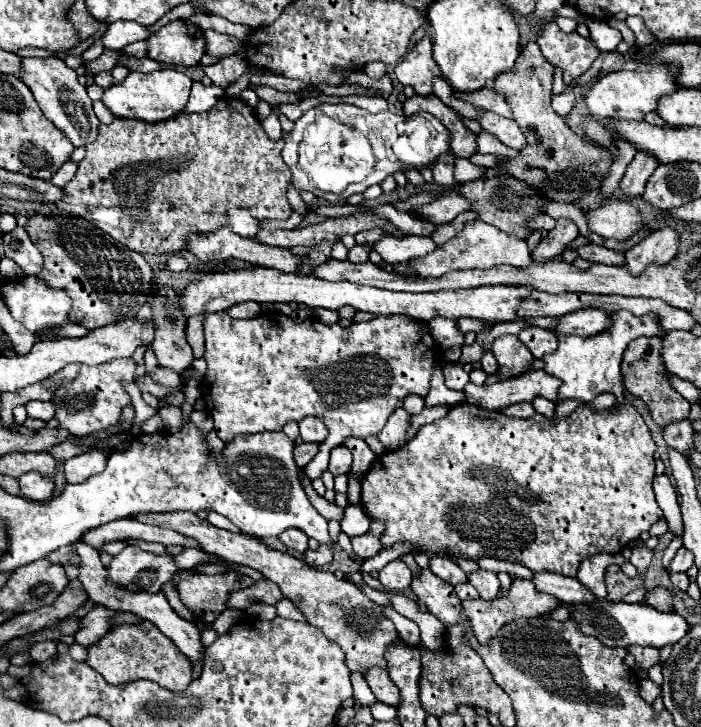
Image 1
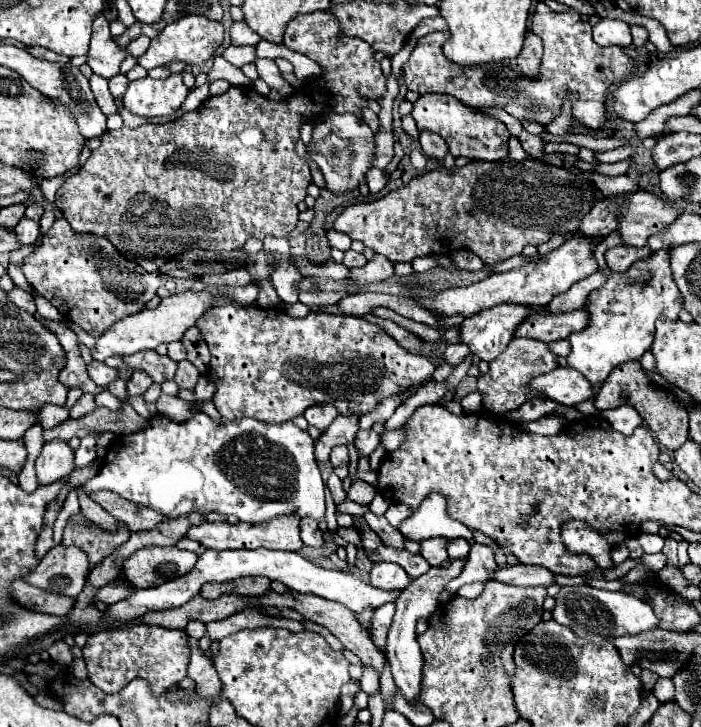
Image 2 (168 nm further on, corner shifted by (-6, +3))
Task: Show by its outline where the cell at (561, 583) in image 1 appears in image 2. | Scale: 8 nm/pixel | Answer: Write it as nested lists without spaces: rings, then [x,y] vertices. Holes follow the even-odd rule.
[[[518,563],[514,567],[510,565],[498,567],[498,573],[494,575],[494,579],[512,583],[512,585],[520,585],[520,587],[550,587],[556,583],[556,573],[540,565]]]

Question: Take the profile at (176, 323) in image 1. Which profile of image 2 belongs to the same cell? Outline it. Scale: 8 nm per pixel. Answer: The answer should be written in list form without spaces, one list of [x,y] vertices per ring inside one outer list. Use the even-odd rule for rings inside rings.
[[[174,341],[168,345],[168,357],[174,361],[182,361],[186,359],[186,347],[182,341]]]

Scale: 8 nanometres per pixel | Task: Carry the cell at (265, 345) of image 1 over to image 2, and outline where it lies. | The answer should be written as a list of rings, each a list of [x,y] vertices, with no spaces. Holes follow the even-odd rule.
[[[218,301],[198,321],[198,329],[212,353],[208,371],[216,385],[212,401],[226,421],[258,419],[264,423],[286,423],[312,405],[334,405],[340,415],[360,417],[374,411],[382,399],[396,397],[414,385],[426,383],[436,369],[432,361],[408,353],[386,331],[362,317],[312,311],[296,319],[282,307],[262,309],[258,305],[226,305],[226,301]]]

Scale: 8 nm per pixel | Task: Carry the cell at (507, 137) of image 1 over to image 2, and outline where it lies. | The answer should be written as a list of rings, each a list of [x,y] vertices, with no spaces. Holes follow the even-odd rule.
[[[522,131],[518,139],[520,139],[520,143],[522,143],[524,151],[526,151],[526,153],[530,153],[532,157],[542,157],[542,155],[544,155],[544,151],[542,151],[544,141],[542,141],[538,135],[530,135],[528,131]]]

